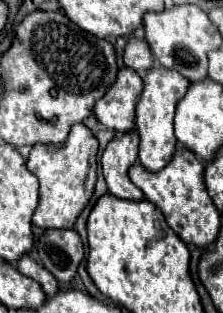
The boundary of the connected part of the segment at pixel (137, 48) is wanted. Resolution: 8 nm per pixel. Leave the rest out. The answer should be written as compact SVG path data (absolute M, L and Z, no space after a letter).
M139 39L129 41L129 45L125 47L123 61L127 67L137 71L141 77L145 77L145 73L149 73L149 69L155 65L155 57L153 57L147 41L139 41Z

